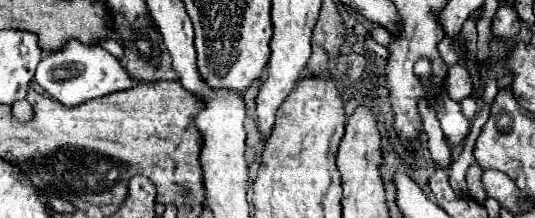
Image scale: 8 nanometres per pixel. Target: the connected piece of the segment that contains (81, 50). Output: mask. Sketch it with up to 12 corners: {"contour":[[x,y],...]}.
{"contour":[[67,41],[35,73],[51,97],[79,105],[131,89],[125,67],[99,45]]}

